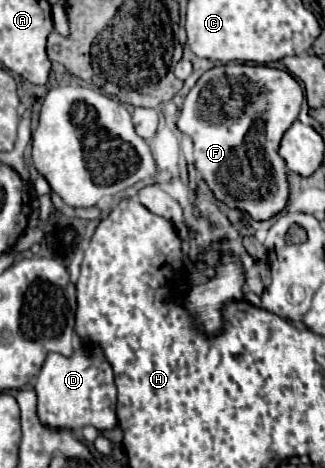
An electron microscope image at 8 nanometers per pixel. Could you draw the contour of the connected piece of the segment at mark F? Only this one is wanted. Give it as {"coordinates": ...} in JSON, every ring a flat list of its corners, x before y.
{"coordinates":[[227,63,209,69,201,75,197,85,185,97,177,127,187,133,195,143,195,167,203,181,227,207,247,211,253,219,263,221,279,213,287,205,289,185,285,175,285,161,277,155,283,133,297,119,303,101,303,89,299,81,281,69,265,65]]}

